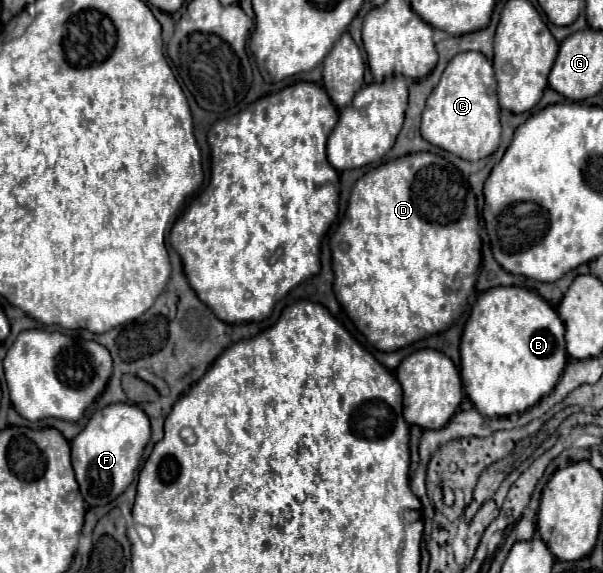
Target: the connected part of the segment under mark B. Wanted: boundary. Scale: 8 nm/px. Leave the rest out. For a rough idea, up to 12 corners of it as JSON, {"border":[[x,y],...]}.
{"border":[[495,286],[461,336],[483,416],[521,414],[565,364],[563,322],[535,292]]}

